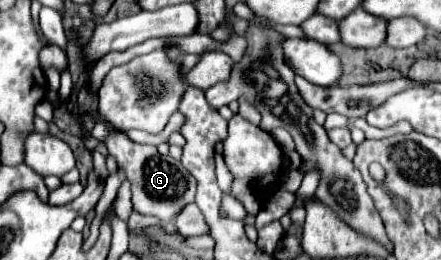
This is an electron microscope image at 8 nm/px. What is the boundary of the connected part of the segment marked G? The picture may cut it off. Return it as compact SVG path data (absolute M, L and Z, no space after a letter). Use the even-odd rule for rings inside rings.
M116 132L104 142L110 156L114 156L118 168L124 170L126 180L132 184L132 204L138 212L158 216L162 222L172 222L172 218L176 218L176 214L180 214L180 210L188 206L188 202L194 202L196 178L192 178L192 174L184 170L180 160L158 154L156 146L134 144L124 136L124 132Z

